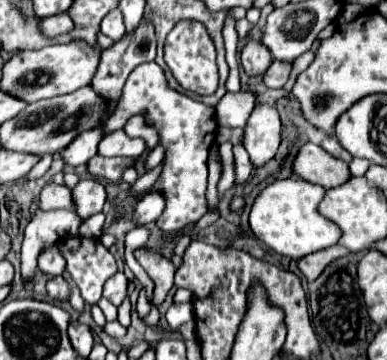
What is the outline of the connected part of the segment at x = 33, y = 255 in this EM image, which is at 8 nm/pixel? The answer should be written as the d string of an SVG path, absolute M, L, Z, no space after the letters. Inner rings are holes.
M36 209L30 223L26 225L26 237L22 241L22 281L30 283L36 275L36 259L44 245L50 245L58 239L58 233L64 237L76 237L78 225L82 219L74 211L42 211Z

